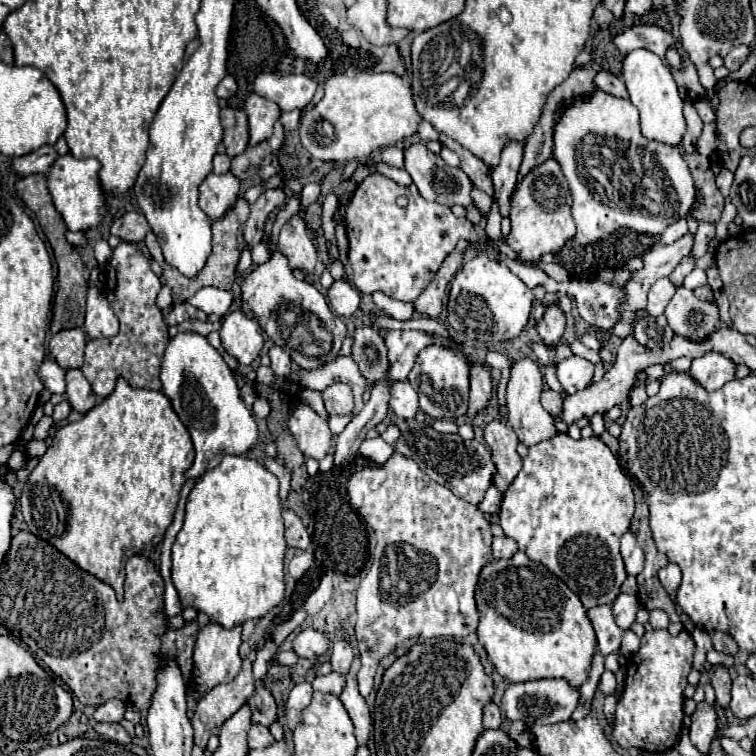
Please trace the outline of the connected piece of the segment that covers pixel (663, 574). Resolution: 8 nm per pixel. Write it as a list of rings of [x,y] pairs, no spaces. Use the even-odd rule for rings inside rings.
[[[667,564],[665,568],[659,570],[659,580],[665,586],[665,590],[675,596],[679,584],[681,584],[681,568],[677,564]]]

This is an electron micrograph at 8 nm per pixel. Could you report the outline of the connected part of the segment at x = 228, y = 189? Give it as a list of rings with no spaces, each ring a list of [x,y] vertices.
[[[233,172],[225,174],[209,174],[205,182],[199,186],[199,208],[207,214],[209,220],[219,220],[229,206],[237,200],[239,180]]]

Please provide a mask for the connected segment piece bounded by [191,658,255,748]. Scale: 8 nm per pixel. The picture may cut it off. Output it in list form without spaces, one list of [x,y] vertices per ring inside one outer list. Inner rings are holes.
[[[249,658],[243,660],[243,670],[235,676],[229,684],[219,684],[213,690],[209,690],[203,698],[197,702],[195,716],[191,720],[195,730],[195,744],[205,748],[207,738],[215,734],[221,724],[237,712],[247,698],[255,692],[255,678],[253,678],[253,664]]]

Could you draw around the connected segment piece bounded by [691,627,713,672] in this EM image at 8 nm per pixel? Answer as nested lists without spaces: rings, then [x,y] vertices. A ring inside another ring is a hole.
[[[697,627],[691,634],[693,640],[695,640],[695,660],[693,660],[693,668],[697,668],[701,672],[703,670],[703,662],[705,662],[705,654],[713,648],[711,646],[711,638],[706,631]]]

